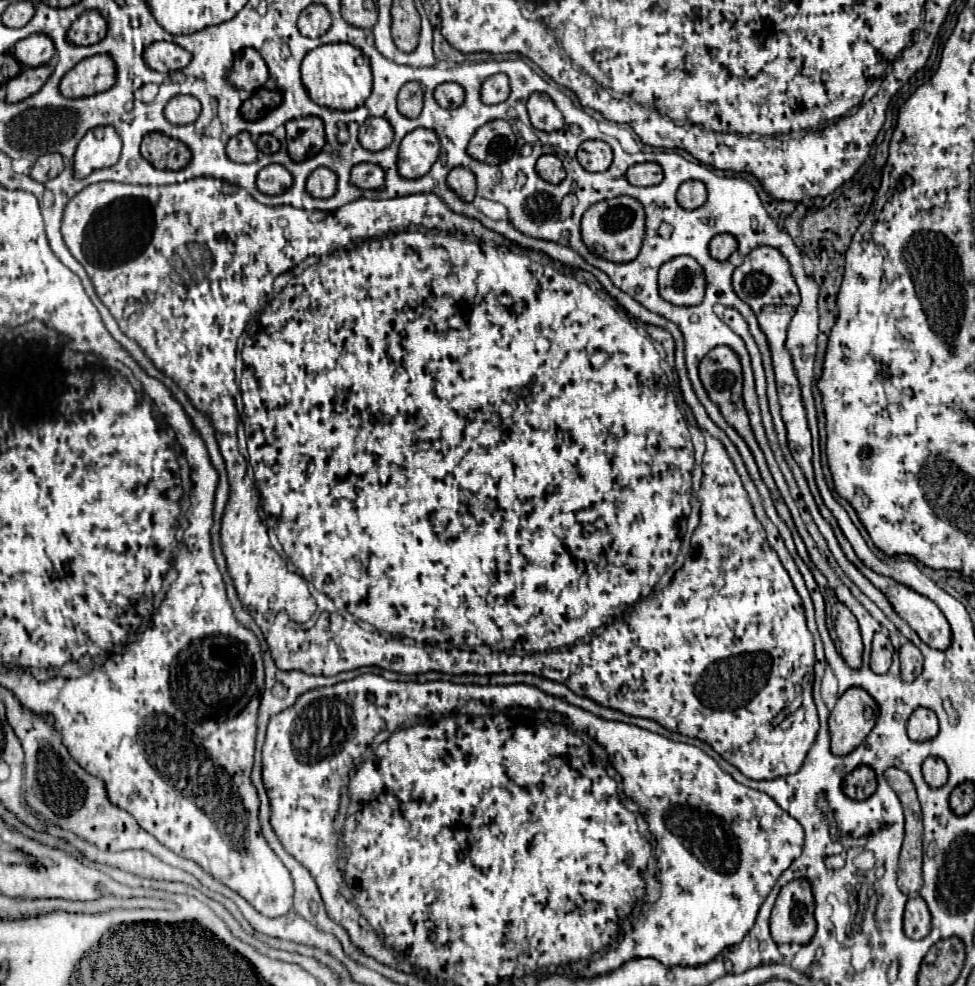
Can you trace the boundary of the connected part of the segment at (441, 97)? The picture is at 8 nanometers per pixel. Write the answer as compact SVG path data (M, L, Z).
M440 84L440 88L436 88L434 98L442 108L458 108L464 102L464 88L460 88L460 84Z

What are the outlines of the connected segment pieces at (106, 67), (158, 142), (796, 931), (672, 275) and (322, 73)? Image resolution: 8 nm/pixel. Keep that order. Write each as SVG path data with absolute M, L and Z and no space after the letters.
M96 54L78 62L64 78L60 92L68 98L106 92L116 84L116 62L110 54Z
M150 132L142 138L142 156L156 168L180 170L192 160L192 152L180 140L174 140L162 132Z
M806 878L788 882L774 904L770 930L776 944L808 944L816 932L814 894Z
M676 256L660 268L658 286L670 304L696 306L704 300L704 270L692 256Z
M346 42L322 44L310 50L302 62L302 84L308 96L326 108L334 110L354 110L366 102L372 92L372 70L368 56Z

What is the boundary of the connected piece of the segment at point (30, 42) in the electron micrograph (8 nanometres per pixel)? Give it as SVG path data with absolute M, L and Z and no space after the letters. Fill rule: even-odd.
M32 34L14 46L14 56L24 66L48 64L56 56L56 46L48 34Z

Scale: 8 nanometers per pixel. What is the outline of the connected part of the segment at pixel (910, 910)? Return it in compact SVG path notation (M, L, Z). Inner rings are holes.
M910 896L904 912L904 934L912 940L920 940L930 932L930 910L920 896Z

